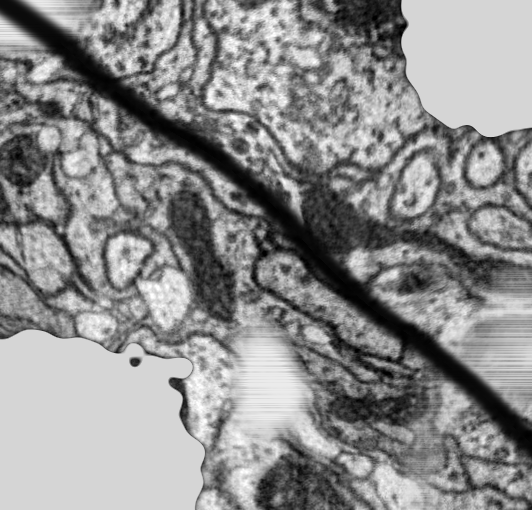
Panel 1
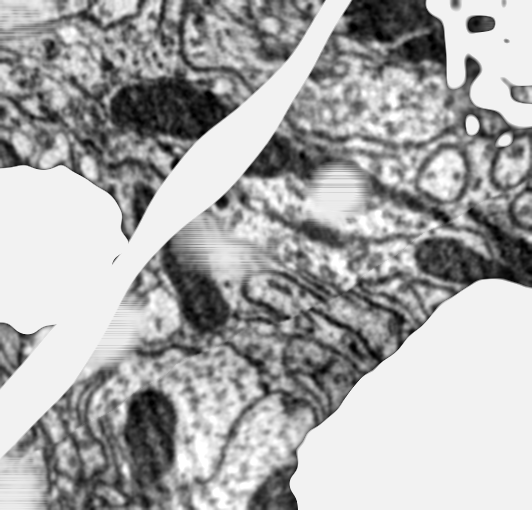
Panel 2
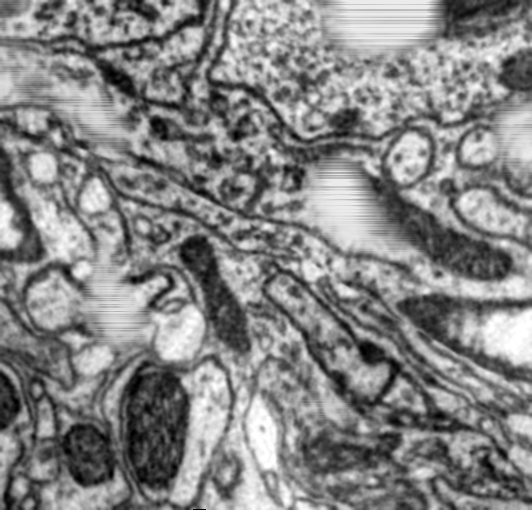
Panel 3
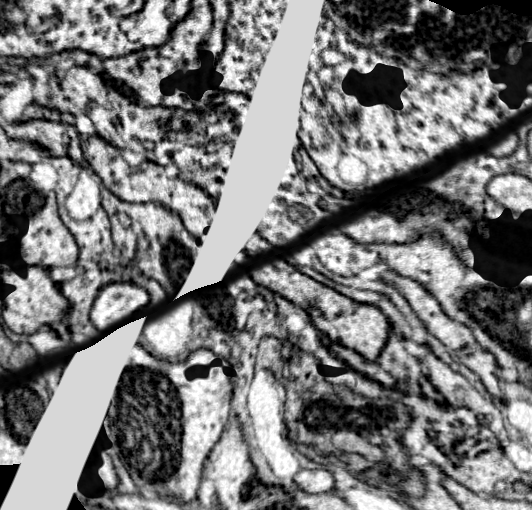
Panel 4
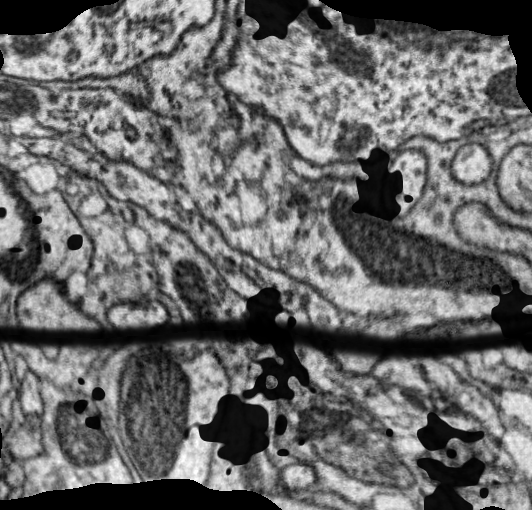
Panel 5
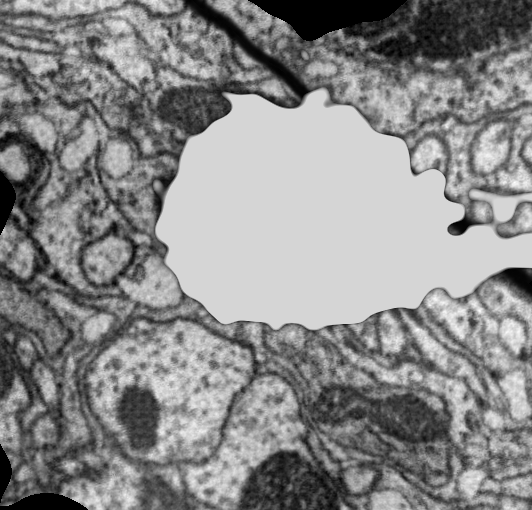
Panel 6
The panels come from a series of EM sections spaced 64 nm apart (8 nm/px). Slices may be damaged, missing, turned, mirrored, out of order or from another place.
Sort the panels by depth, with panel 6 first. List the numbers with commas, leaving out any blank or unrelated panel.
6, 2, 1, 4, 3, 5

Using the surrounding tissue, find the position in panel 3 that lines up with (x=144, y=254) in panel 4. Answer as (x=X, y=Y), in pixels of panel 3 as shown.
(x=161, y=245)

